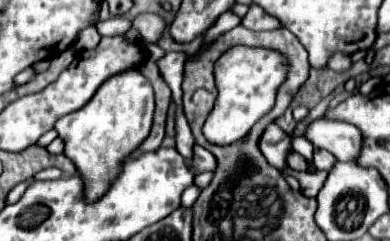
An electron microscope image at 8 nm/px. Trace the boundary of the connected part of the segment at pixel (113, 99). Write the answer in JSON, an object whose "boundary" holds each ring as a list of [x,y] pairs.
{"boundary":[[[135,68],[123,70],[123,74],[109,78],[103,86],[99,86],[95,98],[91,98],[83,110],[67,114],[55,124],[59,138],[65,140],[65,154],[75,162],[85,182],[87,202],[95,202],[95,198],[99,198],[109,188],[109,182],[121,170],[121,162],[147,138],[153,110],[155,102],[151,82],[147,82],[141,70]]]}

